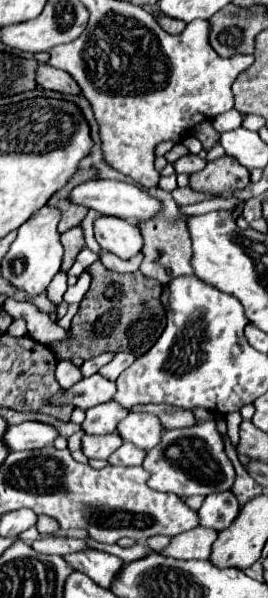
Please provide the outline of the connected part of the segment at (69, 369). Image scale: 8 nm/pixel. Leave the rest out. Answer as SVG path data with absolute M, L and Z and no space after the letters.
M59 361L55 375L57 375L57 381L59 381L59 385L61 385L63 389L75 385L75 383L81 379L79 367L75 367L71 361Z

